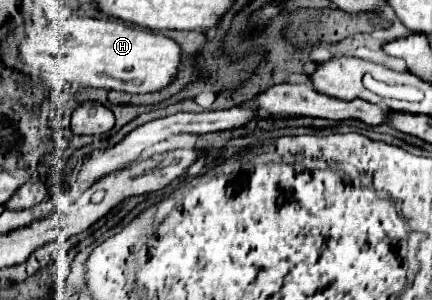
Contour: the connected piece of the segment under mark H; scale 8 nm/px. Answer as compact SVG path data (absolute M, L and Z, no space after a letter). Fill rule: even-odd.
M72 16L66 20L54 18L34 18L32 24L26 26L26 36L20 44L20 58L28 64L28 68L46 76L48 82L70 82L76 86L94 86L106 90L118 90L128 94L150 94L172 84L182 68L182 50L178 42L168 38L162 32L154 32L148 28L140 28L136 24L102 20L102 18L80 18Z

